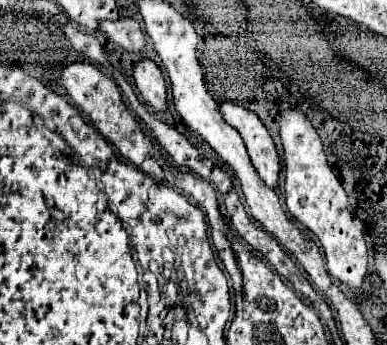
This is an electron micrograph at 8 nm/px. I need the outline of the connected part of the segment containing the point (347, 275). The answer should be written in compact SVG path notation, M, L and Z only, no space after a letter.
M297 110L281 114L279 126L285 158L285 204L289 214L309 228L321 242L327 260L327 272L333 280L357 292L367 276L369 254L365 242L365 224L349 208L349 198L327 164L323 144L311 122Z

